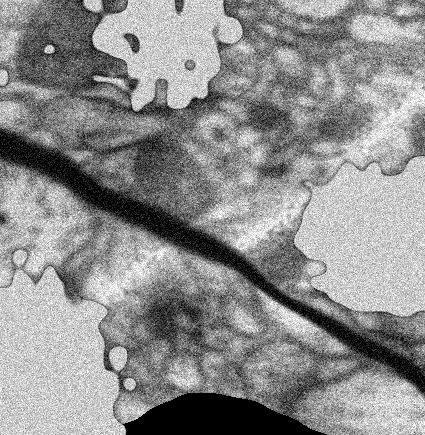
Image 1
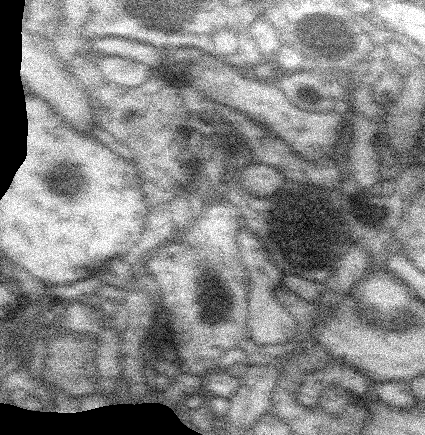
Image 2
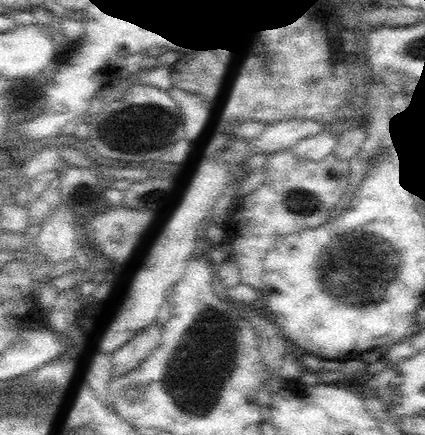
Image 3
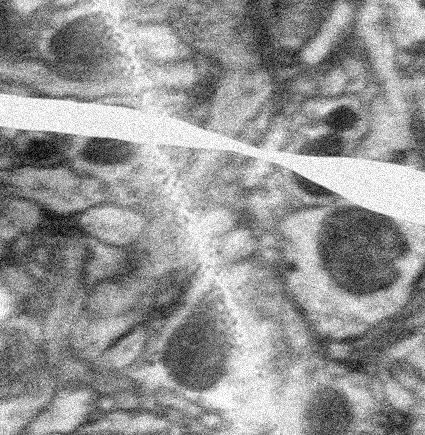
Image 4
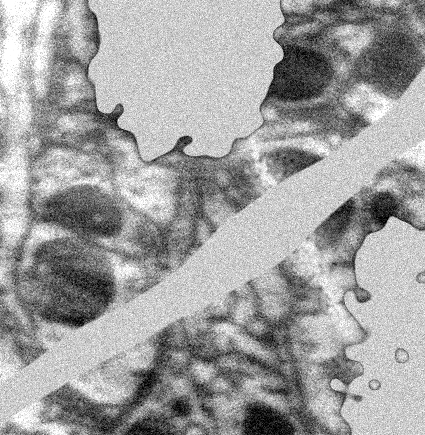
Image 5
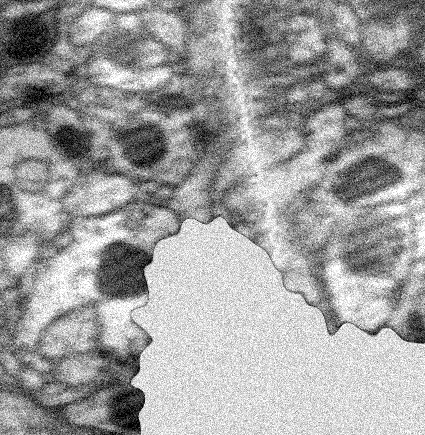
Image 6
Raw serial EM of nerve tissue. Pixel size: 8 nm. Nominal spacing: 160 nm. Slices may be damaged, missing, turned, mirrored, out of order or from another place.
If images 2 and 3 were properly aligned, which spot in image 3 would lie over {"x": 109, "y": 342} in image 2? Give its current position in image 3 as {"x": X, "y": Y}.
{"x": 304, "y": 426}

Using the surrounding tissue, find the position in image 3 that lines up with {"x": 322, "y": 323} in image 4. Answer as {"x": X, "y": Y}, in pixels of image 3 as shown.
{"x": 309, "y": 341}

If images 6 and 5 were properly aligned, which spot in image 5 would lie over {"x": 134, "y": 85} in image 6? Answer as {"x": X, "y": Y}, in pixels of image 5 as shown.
{"x": 292, "y": 119}

